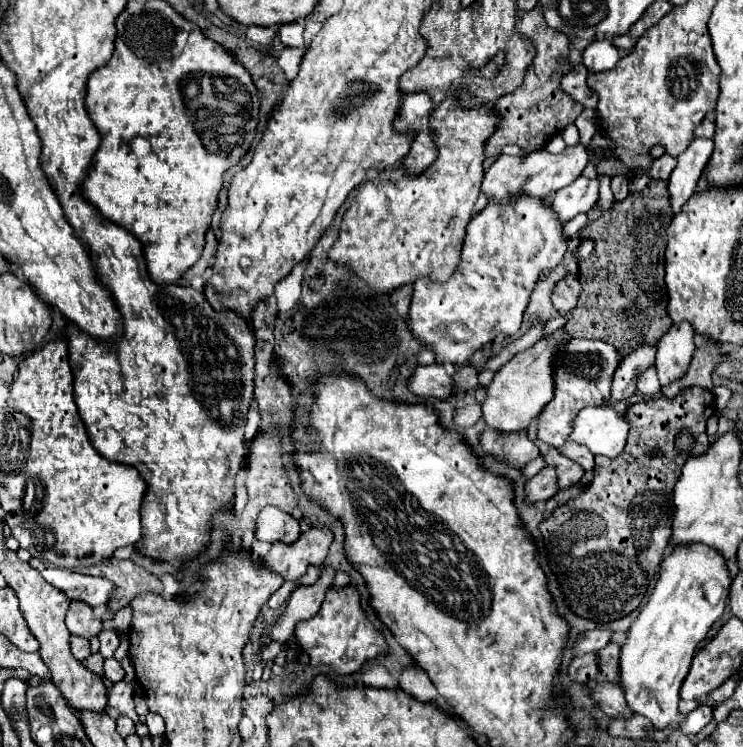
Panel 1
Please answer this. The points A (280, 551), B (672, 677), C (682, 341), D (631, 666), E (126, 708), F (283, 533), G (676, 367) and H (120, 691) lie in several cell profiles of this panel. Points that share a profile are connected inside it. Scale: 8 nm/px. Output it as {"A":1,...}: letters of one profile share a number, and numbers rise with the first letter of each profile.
{"A":1,"B":2,"C":3,"D":2,"E":4,"F":5,"G":3,"H":4}

